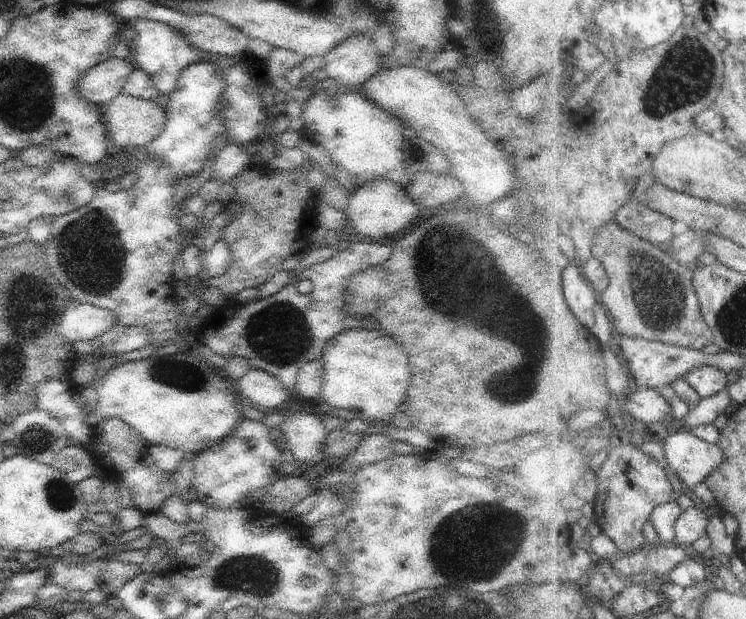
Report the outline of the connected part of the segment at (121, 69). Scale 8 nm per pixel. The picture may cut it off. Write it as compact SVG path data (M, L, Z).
M110 57L90 68L78 82L78 92L92 104L104 108L122 93L122 88L132 74L134 66L126 59Z

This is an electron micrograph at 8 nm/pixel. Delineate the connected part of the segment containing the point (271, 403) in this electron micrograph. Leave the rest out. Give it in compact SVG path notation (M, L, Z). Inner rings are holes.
M250 369L240 380L237 380L239 393L246 403L262 408L278 408L288 400L290 394L282 382L269 372Z

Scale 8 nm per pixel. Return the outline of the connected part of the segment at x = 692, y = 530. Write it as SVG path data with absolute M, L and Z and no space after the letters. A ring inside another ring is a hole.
M697 506L684 511L676 523L675 544L694 544L696 540L700 540L702 536L708 534L708 524L710 524L708 512L704 512L702 508Z

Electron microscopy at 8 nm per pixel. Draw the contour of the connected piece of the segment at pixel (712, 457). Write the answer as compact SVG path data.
M683 429L676 434L664 433L663 435L655 435L662 441L664 446L667 459L667 465L664 468L667 468L668 471L673 470L678 474L686 489L694 490L728 460L728 454L720 444L707 442L693 434L692 430Z

